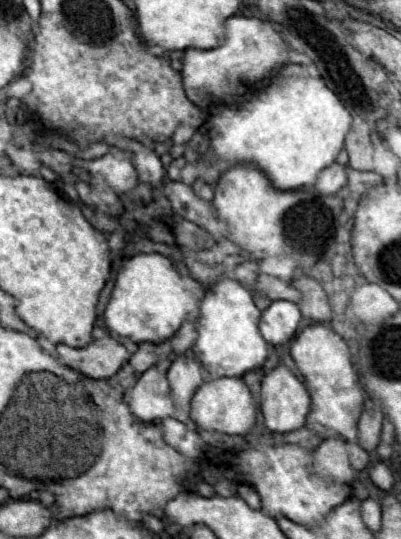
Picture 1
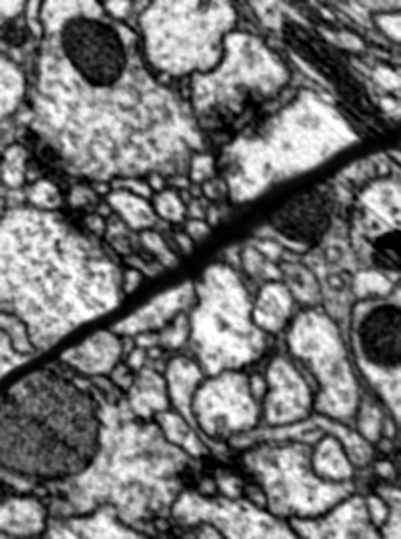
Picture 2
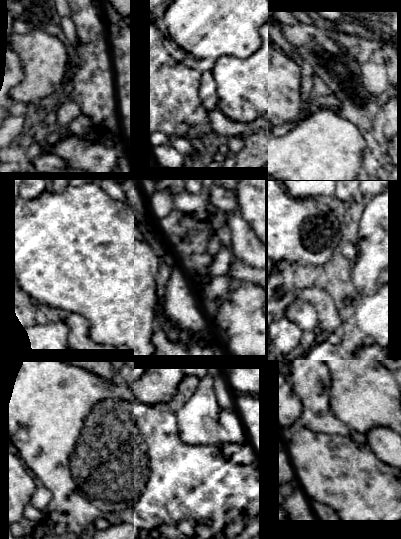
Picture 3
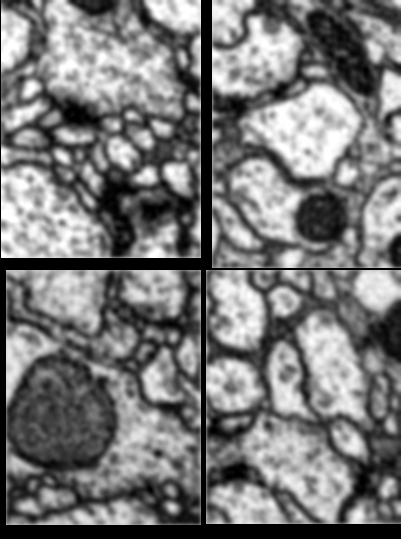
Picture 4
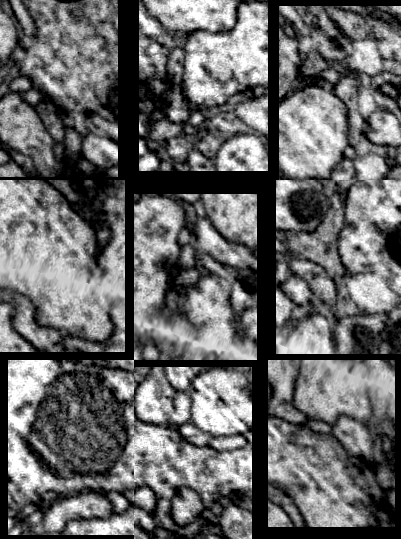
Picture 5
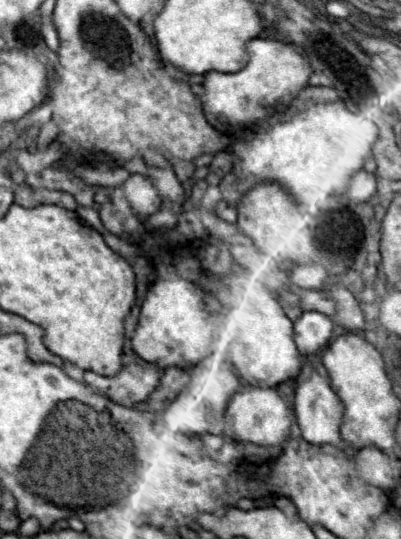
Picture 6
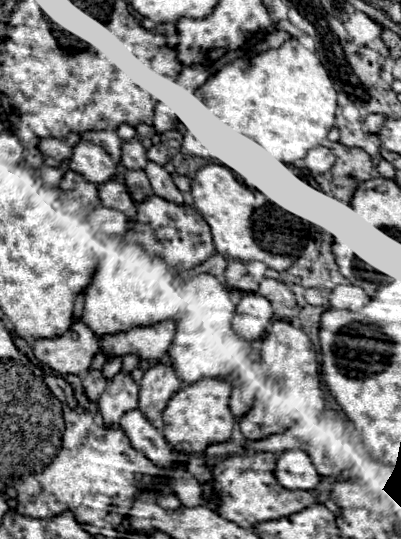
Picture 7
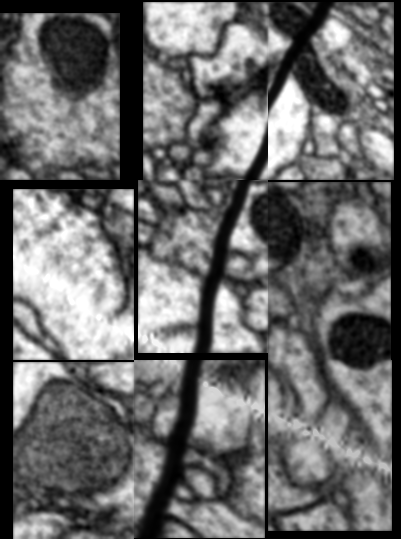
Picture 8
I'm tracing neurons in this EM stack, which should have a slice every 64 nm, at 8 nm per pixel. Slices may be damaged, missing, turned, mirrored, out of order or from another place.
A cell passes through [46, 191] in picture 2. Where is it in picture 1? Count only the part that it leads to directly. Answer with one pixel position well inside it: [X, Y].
[19, 156]

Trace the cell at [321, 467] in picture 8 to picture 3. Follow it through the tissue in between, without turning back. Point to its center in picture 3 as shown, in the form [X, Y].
[389, 445]

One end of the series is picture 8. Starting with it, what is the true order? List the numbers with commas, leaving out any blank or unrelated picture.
8, 7, 2, 1, 6, 4, 3, 5

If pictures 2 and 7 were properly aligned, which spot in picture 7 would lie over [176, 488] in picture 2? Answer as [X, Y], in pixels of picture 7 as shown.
[137, 495]

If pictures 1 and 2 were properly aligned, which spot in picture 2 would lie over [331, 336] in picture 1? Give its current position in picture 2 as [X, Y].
[324, 318]

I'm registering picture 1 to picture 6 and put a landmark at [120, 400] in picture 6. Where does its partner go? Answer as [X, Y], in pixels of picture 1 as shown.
[93, 373]

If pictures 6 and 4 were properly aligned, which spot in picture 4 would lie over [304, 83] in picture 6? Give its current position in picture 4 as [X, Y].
[296, 59]

